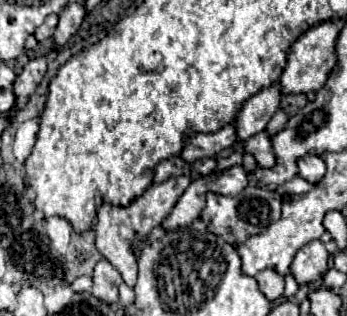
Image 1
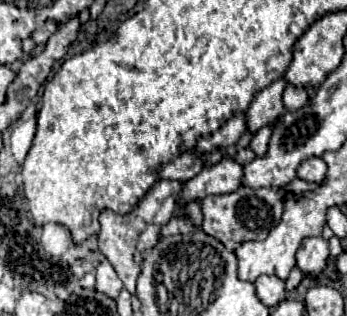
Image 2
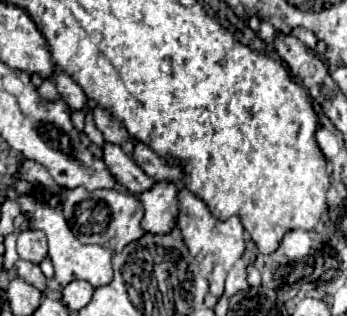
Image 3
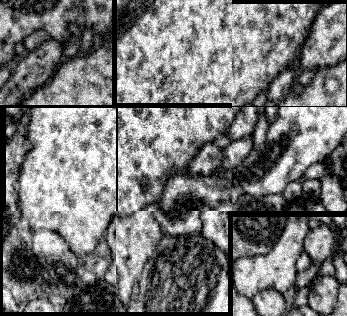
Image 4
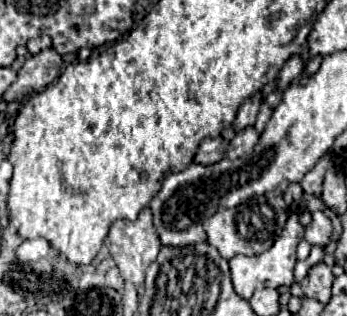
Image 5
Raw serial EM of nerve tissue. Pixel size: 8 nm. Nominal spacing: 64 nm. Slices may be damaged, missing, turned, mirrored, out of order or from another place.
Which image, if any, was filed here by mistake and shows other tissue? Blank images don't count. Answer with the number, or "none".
none

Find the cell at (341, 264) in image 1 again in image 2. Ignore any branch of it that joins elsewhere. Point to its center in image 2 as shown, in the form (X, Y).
(346, 264)

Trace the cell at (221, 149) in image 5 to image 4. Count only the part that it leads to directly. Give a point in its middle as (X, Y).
(210, 158)

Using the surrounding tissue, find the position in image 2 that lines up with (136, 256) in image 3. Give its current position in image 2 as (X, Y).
(210, 256)

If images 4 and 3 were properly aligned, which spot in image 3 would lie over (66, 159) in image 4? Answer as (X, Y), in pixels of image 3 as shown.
(286, 157)

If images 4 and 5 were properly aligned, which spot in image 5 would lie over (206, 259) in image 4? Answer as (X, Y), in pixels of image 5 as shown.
(210, 263)

